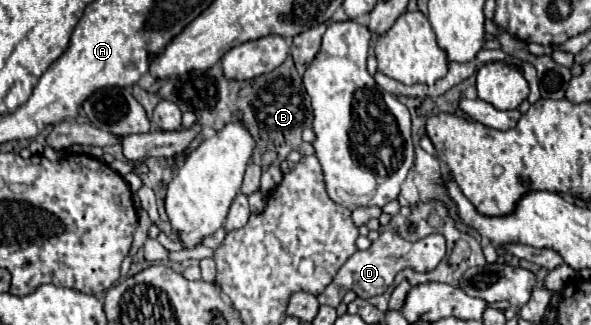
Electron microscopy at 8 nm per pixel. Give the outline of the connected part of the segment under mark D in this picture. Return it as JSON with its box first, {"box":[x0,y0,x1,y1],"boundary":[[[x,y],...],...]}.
{"box":[318,230,446,306],"boundary":[[[386,230],[380,234],[380,238],[376,242],[372,242],[372,246],[364,252],[354,252],[346,264],[338,270],[338,274],[334,276],[334,280],[326,286],[324,292],[318,294],[318,302],[320,304],[328,304],[328,306],[338,306],[344,298],[346,292],[354,290],[360,298],[372,298],[372,296],[378,296],[382,294],[390,284],[392,284],[392,278],[406,266],[418,270],[418,272],[426,272],[426,270],[434,270],[440,260],[444,258],[446,254],[446,240],[444,236],[440,234],[432,234],[432,236],[426,236],[424,240],[418,240],[418,242],[408,242],[404,238],[398,236],[398,232],[394,230]]]}

